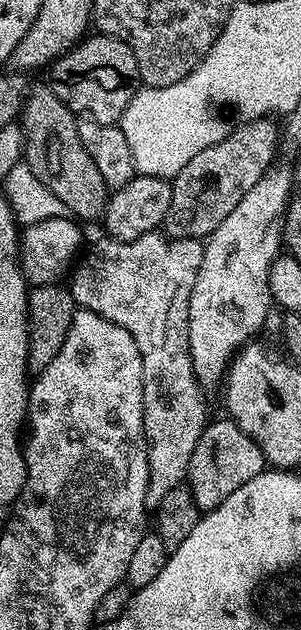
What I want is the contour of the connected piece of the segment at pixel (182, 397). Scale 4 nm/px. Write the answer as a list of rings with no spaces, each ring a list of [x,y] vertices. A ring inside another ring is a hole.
[[[163,232],[143,234],[138,236],[138,240],[129,242],[120,242],[107,236],[101,238],[101,242],[94,243],[92,251],[84,259],[80,258],[75,263],[70,274],[70,289],[77,307],[101,314],[106,320],[126,328],[126,332],[134,336],[134,344],[138,344],[138,352],[142,356],[144,440],[148,447],[146,507],[155,508],[160,505],[166,492],[187,479],[190,456],[194,456],[194,444],[198,444],[198,436],[202,436],[206,425],[205,391],[196,378],[188,343],[190,292],[202,264],[204,242],[198,238],[169,238]]]

